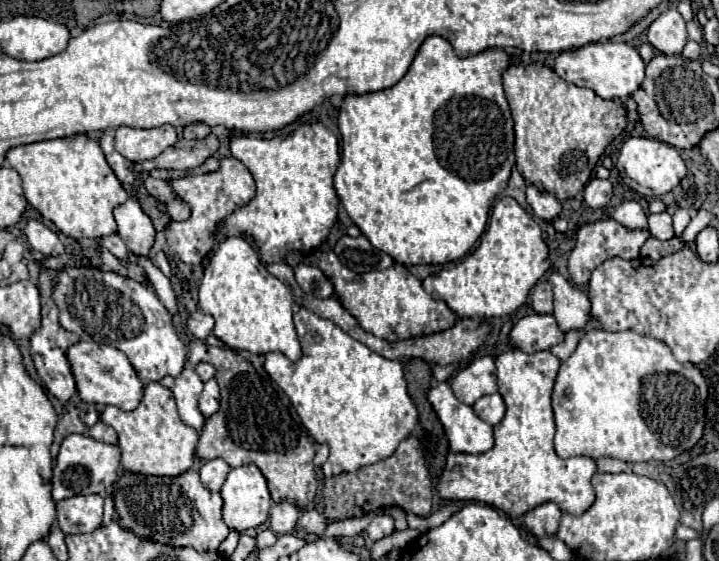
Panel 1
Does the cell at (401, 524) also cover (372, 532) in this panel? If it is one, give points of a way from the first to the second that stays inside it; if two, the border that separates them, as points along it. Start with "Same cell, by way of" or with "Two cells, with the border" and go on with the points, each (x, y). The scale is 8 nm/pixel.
Two cells, with the border (383, 513), (389, 514), (394, 519), (394, 531)

